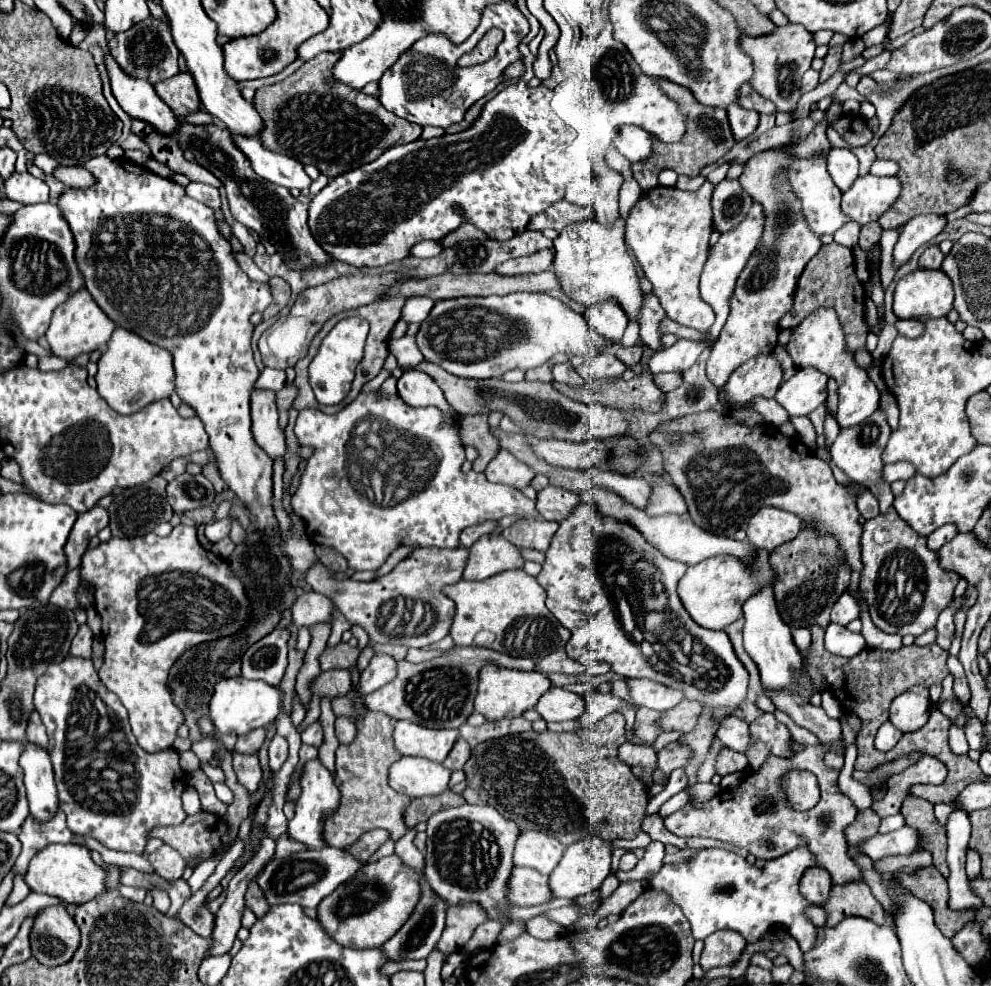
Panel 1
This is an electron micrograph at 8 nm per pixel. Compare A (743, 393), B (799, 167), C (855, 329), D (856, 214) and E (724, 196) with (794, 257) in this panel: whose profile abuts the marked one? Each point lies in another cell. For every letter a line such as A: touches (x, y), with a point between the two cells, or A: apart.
A: touches (742, 364)
B: touches (799, 201)
C: touches (796, 288)
D: apart
E: touches (744, 190)

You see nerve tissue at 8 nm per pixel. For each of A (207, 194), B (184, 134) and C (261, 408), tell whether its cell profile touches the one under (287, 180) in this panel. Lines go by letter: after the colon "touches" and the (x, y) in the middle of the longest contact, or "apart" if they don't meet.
A: apart
B: touches (253, 169)
C: apart

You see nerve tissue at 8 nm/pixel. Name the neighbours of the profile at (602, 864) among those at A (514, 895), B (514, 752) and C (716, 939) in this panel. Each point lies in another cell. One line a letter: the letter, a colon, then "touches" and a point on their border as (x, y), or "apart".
A: touches (548, 888)
B: touches (591, 835)
C: apart

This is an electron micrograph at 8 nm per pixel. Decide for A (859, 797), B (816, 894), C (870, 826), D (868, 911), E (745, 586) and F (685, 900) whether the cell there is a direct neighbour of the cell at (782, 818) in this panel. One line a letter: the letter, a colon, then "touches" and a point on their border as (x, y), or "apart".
A: touches (844, 793)
B: touches (827, 872)
C: touches (847, 827)
D: touches (846, 882)
E: apart
F: touches (792, 850)

